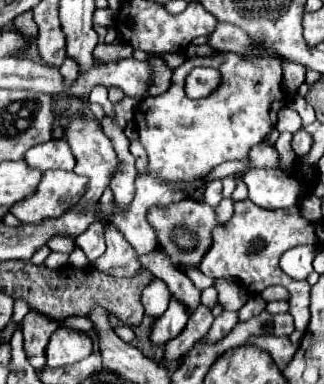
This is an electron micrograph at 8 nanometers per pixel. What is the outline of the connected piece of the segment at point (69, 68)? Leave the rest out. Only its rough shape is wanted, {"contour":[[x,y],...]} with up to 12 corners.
{"contour":[[66,55],[60,73],[66,81],[78,75],[78,63]]}

